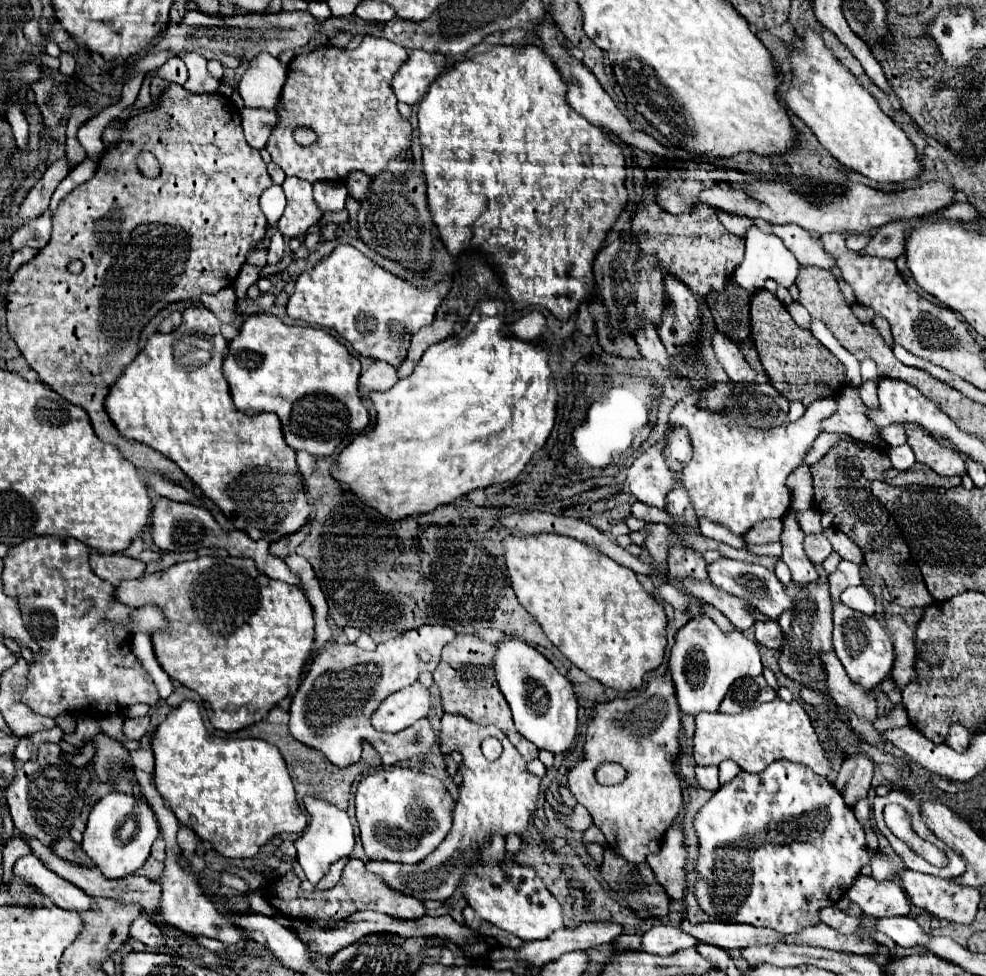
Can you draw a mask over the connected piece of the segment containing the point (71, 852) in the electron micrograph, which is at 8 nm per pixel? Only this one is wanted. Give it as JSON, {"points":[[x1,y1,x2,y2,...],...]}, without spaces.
{"points":[[70,837,66,839,60,839,58,843,52,845,52,851,60,857,60,859,66,859,70,863,76,863,76,865,82,865,82,867,92,867,92,859,88,859,88,855,84,855,84,851,80,849,80,845,76,845]]}

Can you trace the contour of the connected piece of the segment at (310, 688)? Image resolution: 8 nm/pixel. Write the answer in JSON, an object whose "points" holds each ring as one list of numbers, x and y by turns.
{"points":[[422,625,420,629,380,643,374,651,362,651,350,643,326,643,326,647,312,657,310,669,292,699,290,733,300,743,322,751,336,767,348,767,360,761,360,743,364,739,382,755,382,765,394,765,410,757,426,755,436,743,436,733,428,721,418,721,412,727,390,735,372,729,368,719,372,711,376,711,378,701,404,689,406,685,410,687,418,681,420,673,432,673,440,661,440,651,454,637,456,631,452,627]]}

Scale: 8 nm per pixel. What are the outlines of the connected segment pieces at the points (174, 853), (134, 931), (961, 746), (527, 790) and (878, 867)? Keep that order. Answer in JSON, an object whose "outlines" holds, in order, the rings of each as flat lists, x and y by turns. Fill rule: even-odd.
{"outlines":[[[136,773,138,781,140,781,140,789,144,793,144,797,148,799,150,807,154,809,156,817,158,817,158,823,160,823,160,833,162,833,162,839,166,841,166,869,164,869,164,875,166,879,160,881,162,885,162,911,160,911,160,917,172,925,174,929,178,931,184,931,184,933,190,933,190,935,204,935,204,937,210,937,210,939,218,939,226,945,234,945,234,943,240,943,246,939,244,931,230,919,226,919,212,901,208,901,208,897,204,895,204,891,200,889,200,883,196,879,194,873,186,873,180,865,180,857,182,857,182,851,176,843,176,831,180,827,176,815,164,805,164,799,160,797,160,793,156,791,156,787,152,785,152,779,150,775,146,773]],[[140,915,132,923,130,937,136,939,136,941,140,941,140,943,144,943,148,949,156,949,156,947,158,949,166,949,166,941,164,941,162,931,156,925,152,925,144,915]],[[952,725,950,727,950,735,946,739,946,745,952,747,954,751,962,753,968,747,968,743,970,743,970,733,962,725]],[[444,713,444,717,440,719,438,741,440,741,442,753,460,751,464,757,464,763,458,767,458,771,464,775,464,781,458,787,460,799,456,803,452,831,432,855,428,855,424,861,416,865,402,865,402,863,390,863,390,861,368,861,366,863,366,871,372,871,374,875,378,875,390,889,402,895,410,895,418,901,450,899,460,883,460,877,468,869,472,869,472,859,478,857,480,847,490,841,492,833,500,833,504,837,508,833,524,835,528,821,532,817,532,811,536,807,538,787,540,787,540,779,526,771,524,757,512,747,508,737,498,727,492,727,492,725,482,727,460,715],[486,737,500,739,504,747,500,759,488,761,482,755,480,743]],[[876,853,874,855,872,877,876,881,890,881,890,879,896,879,898,877,898,873,894,871,894,865,892,865,892,861,890,861,888,855,884,855,884,853]]]}

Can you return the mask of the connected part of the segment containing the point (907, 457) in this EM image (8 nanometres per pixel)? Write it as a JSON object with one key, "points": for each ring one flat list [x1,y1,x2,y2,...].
{"points":[[900,445,900,447,890,447,888,457,892,459,892,467,896,471,904,471,908,469,916,459,914,459,914,451,910,445]]}

